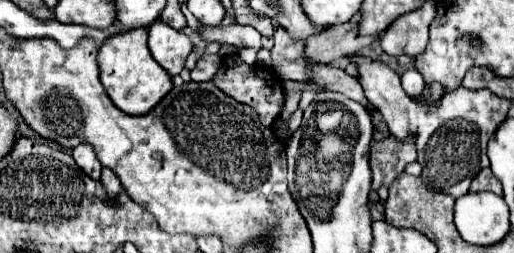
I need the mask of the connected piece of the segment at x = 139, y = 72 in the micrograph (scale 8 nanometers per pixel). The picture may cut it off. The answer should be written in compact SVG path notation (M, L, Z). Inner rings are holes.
M143 27L131 29L131 33L123 33L123 37L111 37L107 45L99 47L97 63L107 95L127 115L149 113L173 89L171 75L159 67L147 49L147 29Z

